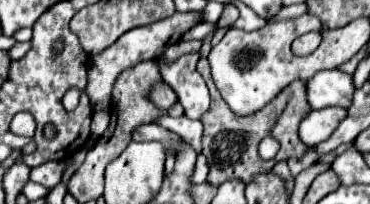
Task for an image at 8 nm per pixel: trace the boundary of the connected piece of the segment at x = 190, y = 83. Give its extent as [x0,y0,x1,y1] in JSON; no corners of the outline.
[157,53,209,119]

